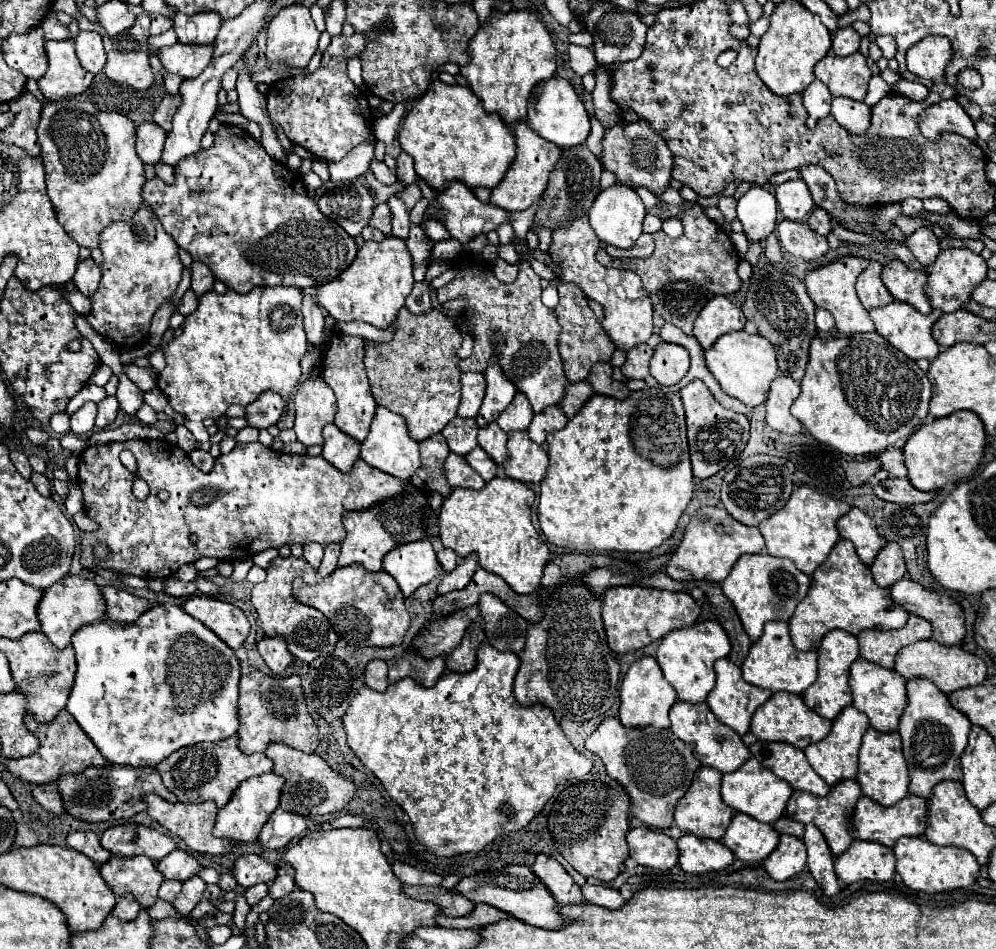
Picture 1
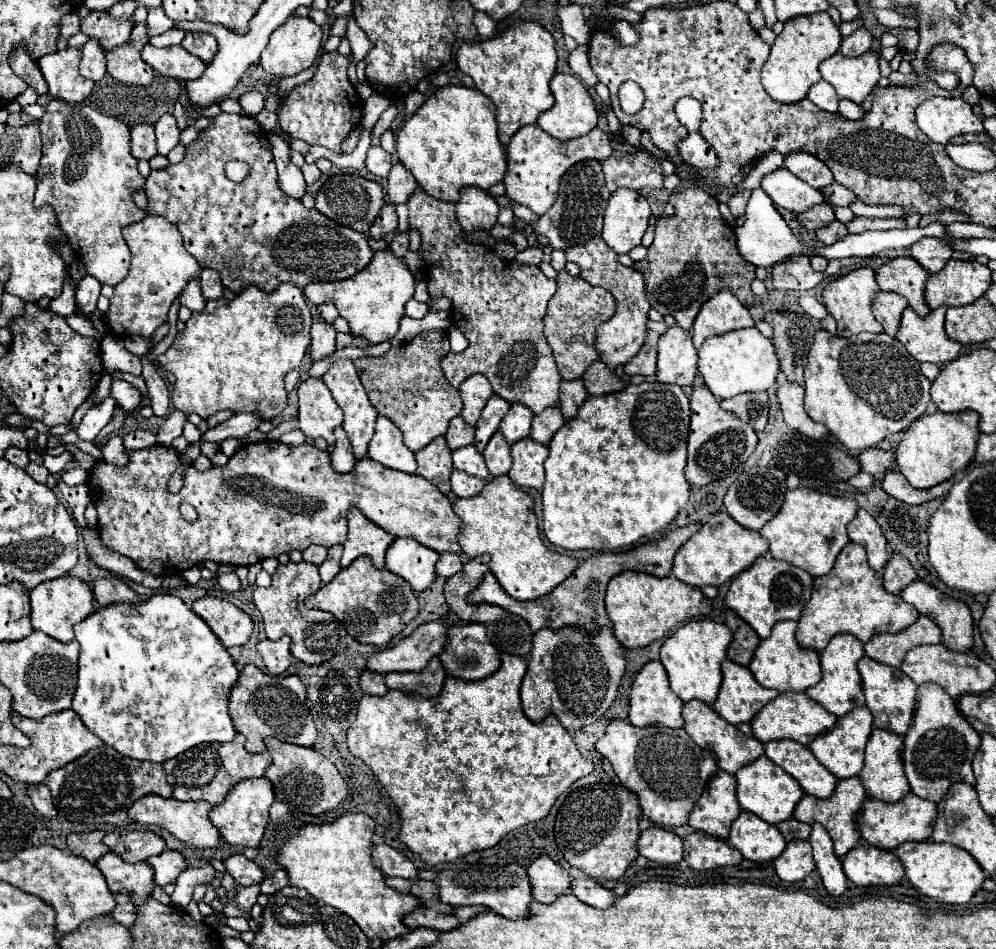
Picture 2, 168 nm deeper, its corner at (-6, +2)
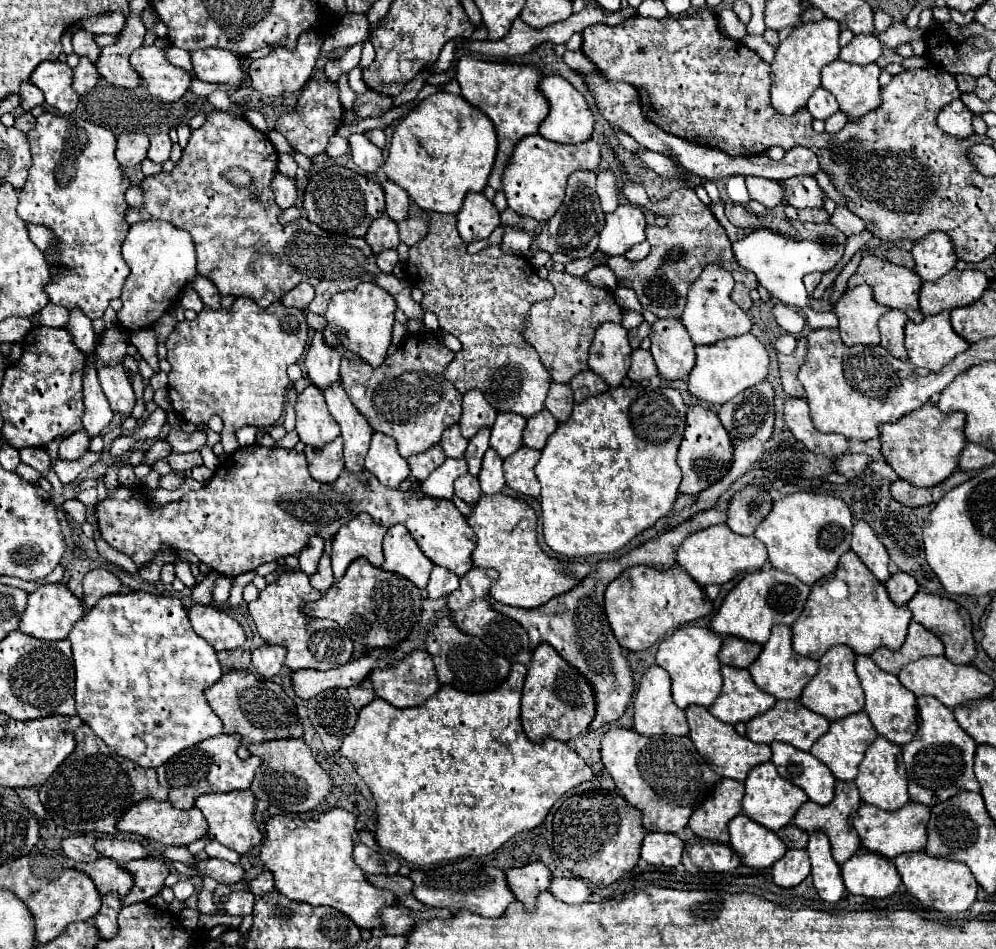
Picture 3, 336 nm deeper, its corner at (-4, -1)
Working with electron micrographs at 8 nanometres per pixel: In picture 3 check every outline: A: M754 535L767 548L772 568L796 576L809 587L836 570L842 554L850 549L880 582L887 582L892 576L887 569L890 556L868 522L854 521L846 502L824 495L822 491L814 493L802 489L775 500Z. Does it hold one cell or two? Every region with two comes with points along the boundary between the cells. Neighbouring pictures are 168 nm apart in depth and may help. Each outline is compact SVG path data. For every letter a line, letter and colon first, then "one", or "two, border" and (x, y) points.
A: two, border (854, 521), (851, 527), (850, 548)

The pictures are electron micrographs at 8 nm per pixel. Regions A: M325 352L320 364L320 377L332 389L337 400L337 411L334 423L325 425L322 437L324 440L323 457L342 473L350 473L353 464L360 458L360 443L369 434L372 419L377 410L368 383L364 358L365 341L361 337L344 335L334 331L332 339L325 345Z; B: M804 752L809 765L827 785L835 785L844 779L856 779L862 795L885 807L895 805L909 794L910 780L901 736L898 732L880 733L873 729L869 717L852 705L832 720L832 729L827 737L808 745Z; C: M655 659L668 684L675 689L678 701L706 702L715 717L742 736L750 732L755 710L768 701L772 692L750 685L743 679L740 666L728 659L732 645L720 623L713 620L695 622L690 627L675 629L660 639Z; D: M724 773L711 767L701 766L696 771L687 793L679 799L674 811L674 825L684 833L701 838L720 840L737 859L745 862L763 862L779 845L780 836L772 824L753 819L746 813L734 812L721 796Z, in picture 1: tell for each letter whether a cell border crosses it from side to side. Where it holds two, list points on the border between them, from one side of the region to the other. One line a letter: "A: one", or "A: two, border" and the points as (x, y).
A: two, border (333, 423), (346, 433), (359, 444)
B: two, border (869, 725), (862, 735), (857, 751), (856, 778)
C: two, border (727, 658), (719, 658), (713, 664), (715, 684), (708, 692), (706, 701)
D: two, border (735, 813), (728, 822), (721, 839)

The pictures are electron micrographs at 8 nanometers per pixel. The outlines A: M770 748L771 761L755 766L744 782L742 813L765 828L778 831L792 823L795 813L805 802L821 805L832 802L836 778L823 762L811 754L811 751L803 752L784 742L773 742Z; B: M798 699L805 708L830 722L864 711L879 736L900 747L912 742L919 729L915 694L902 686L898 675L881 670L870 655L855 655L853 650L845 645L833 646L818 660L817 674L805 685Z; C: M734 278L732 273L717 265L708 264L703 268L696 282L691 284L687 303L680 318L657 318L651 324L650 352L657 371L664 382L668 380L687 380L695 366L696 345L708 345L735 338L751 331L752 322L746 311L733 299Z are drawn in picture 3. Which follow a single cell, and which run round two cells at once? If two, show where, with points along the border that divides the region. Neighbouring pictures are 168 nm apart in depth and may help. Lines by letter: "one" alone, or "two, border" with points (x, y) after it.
A: two, border (770, 762), (783, 777), (800, 787), (809, 800)
B: two, border (856, 655), (853, 665), (864, 693), (864, 710)
C: two, border (680, 318), (691, 341), (695, 345)

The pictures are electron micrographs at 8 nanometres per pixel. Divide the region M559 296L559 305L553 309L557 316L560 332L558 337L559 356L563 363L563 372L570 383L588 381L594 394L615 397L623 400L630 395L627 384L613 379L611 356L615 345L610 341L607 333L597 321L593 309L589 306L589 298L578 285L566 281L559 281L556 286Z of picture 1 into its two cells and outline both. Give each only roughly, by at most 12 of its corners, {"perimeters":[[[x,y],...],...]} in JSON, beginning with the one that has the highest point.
{"perimeters":[[[559,281],[558,349],[570,383],[616,348],[586,293]],[[610,362],[594,363],[586,380],[594,394],[623,400],[626,383]]]}

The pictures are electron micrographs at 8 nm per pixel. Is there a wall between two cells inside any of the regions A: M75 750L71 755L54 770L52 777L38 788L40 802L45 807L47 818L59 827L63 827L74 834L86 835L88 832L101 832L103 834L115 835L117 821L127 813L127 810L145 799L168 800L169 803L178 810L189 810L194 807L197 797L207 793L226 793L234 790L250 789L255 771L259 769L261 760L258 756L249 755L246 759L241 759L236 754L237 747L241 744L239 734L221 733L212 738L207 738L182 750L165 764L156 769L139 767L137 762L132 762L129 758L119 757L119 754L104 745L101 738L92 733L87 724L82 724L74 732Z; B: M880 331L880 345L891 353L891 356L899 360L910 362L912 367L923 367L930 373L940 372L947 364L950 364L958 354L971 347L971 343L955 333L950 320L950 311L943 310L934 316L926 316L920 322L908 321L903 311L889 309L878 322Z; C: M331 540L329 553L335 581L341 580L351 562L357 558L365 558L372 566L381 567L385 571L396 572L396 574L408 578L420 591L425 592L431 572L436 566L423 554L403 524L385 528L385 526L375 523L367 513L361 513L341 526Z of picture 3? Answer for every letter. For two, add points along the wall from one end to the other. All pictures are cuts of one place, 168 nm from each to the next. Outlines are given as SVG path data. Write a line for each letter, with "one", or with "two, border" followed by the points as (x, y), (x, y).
A: two, border (156, 769), (157, 780), (166, 789), (168, 799)
B: two, border (908, 321), (904, 324), (903, 329), (903, 345), (908, 360)
C: two, border (388, 528), (384, 533), (382, 541), (383, 560), (381, 566)

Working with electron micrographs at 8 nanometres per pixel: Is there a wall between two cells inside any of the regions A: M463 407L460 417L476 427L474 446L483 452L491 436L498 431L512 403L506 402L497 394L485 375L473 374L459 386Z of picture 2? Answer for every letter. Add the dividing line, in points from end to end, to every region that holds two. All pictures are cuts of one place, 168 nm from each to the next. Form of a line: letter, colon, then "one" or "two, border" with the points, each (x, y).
A: two, border (494, 394), (484, 405), (474, 426)

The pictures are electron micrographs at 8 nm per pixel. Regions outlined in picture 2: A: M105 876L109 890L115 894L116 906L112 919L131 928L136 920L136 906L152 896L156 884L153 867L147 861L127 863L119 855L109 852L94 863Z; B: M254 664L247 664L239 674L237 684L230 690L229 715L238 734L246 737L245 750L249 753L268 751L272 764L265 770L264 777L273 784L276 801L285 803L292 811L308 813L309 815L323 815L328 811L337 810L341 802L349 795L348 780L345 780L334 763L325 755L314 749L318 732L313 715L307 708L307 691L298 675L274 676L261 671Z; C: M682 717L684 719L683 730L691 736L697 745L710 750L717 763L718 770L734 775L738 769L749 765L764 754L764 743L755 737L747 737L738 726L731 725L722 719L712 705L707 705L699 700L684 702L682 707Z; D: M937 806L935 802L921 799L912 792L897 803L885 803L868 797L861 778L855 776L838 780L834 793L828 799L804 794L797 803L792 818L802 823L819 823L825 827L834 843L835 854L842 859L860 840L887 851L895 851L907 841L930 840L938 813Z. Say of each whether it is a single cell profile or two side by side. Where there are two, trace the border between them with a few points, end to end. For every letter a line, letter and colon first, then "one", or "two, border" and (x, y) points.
A: two, border (115, 894), (122, 890), (125, 891), (135, 906)
B: two, border (313, 748), (292, 744), (275, 736), (269, 736), (263, 741), (266, 750)
C: one
D: two, border (868, 798), (862, 803), (855, 820), (857, 830), (862, 839)

